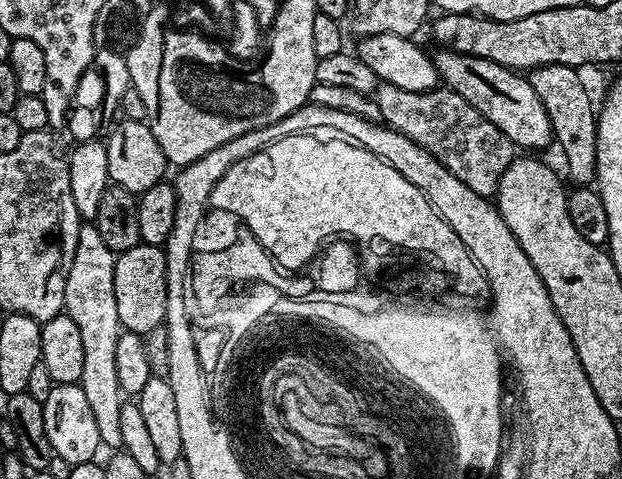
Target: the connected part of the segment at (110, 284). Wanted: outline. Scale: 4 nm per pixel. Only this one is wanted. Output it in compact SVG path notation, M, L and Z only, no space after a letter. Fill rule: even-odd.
M81 224L74 259L71 261L65 285L64 311L76 322L83 340L84 362L80 386L86 394L86 401L95 414L101 444L110 451L123 448L122 427L119 426L121 407L124 404L117 379L115 348L117 336L122 331L118 319L114 296L114 267L117 254L113 253L95 227L95 224Z

